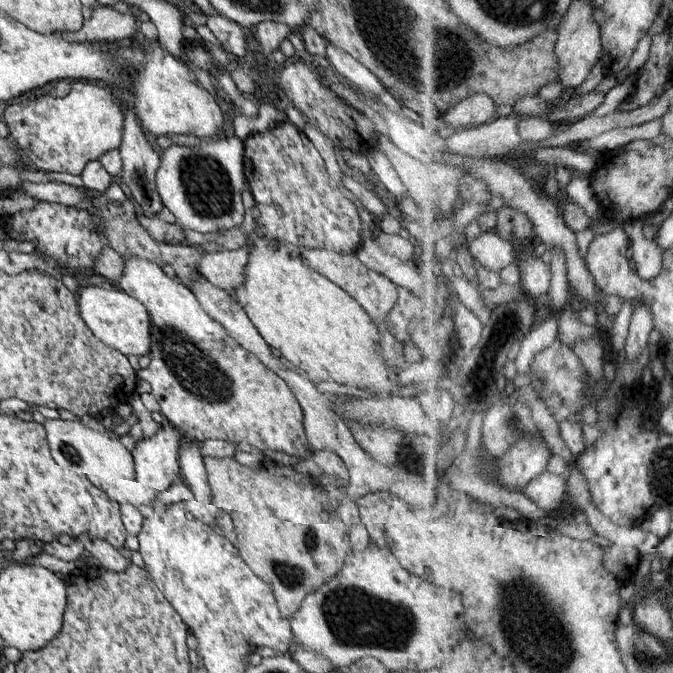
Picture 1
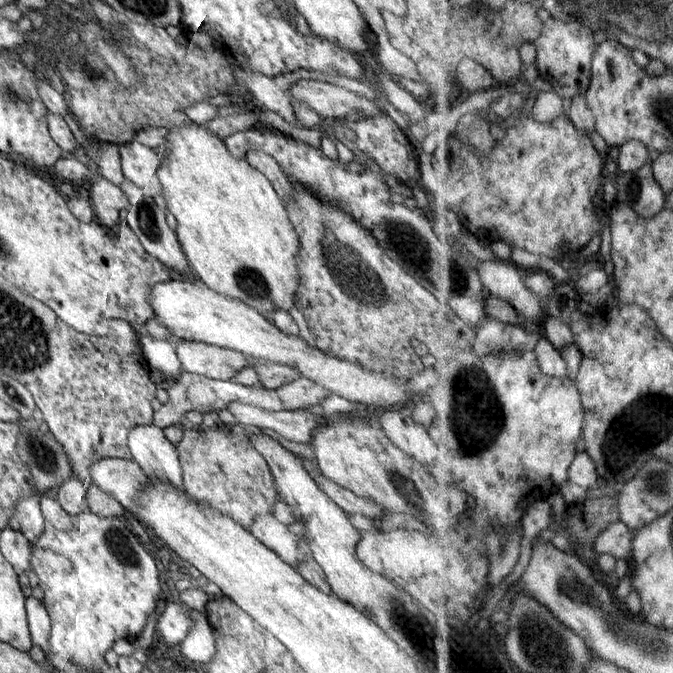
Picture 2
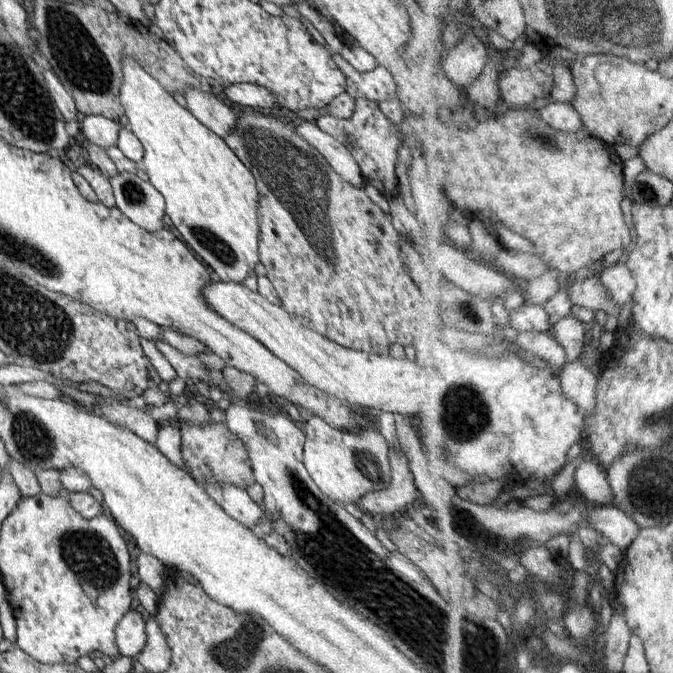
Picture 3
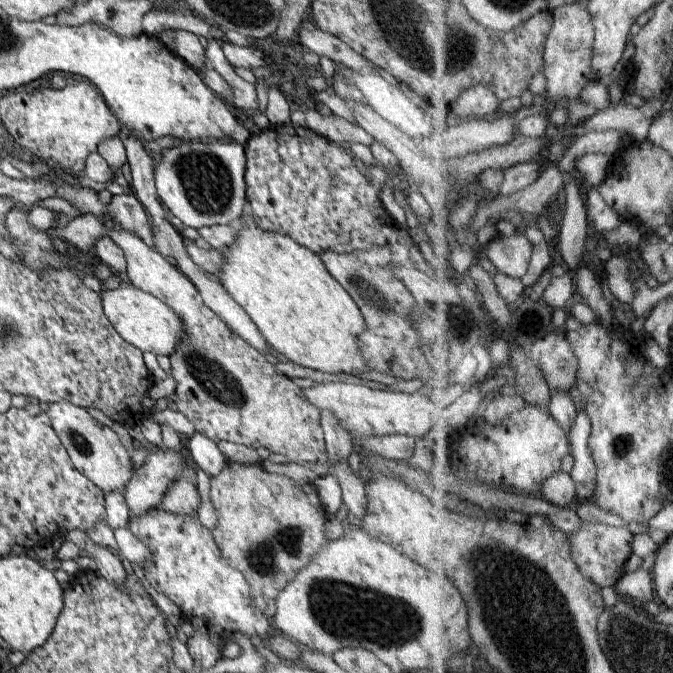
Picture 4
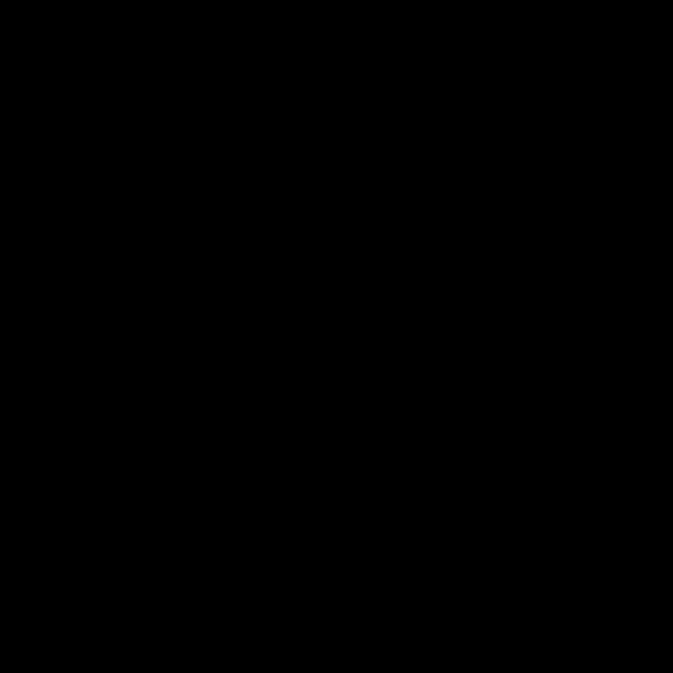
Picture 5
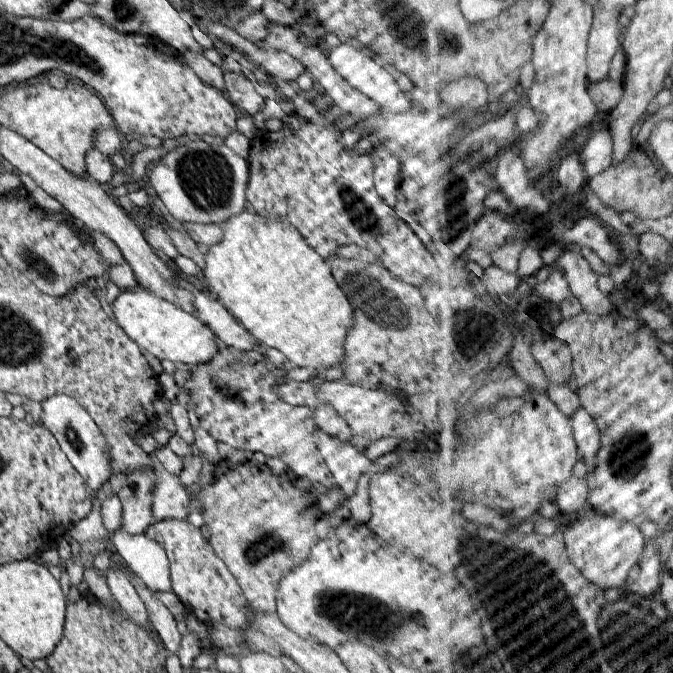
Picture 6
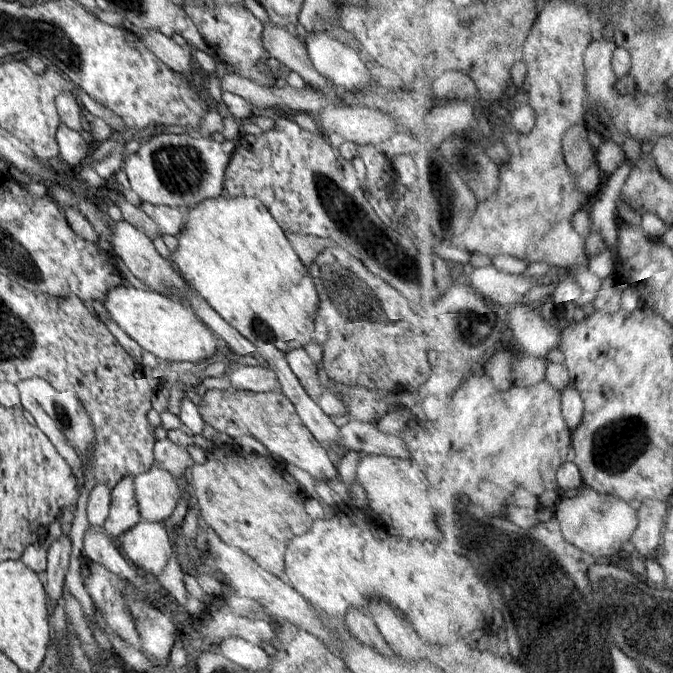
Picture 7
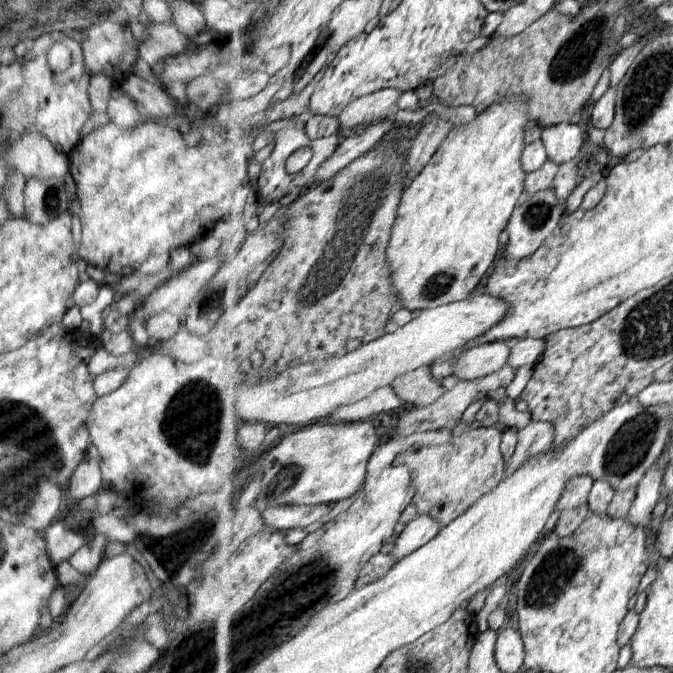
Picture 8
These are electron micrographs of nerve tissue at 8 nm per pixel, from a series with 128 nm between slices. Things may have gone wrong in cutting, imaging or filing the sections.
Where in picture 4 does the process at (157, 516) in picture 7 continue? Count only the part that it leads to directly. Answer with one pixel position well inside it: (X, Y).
(183, 498)

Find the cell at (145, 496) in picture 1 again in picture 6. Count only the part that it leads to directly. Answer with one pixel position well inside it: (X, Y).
(81, 438)

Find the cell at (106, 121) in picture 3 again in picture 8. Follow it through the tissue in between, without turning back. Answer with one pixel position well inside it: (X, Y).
(560, 143)

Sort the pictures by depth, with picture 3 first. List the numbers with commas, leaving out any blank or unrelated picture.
3, 8, 2, 7, 6, 4, 1

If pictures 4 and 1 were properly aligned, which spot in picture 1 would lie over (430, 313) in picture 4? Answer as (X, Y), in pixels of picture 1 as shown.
(421, 309)

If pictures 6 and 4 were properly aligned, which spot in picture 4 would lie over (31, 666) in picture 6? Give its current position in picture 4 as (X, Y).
(24, 660)

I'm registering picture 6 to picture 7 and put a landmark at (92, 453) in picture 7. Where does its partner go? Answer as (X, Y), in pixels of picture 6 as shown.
(89, 460)

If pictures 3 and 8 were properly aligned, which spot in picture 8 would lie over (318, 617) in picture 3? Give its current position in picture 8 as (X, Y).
(350, 634)

